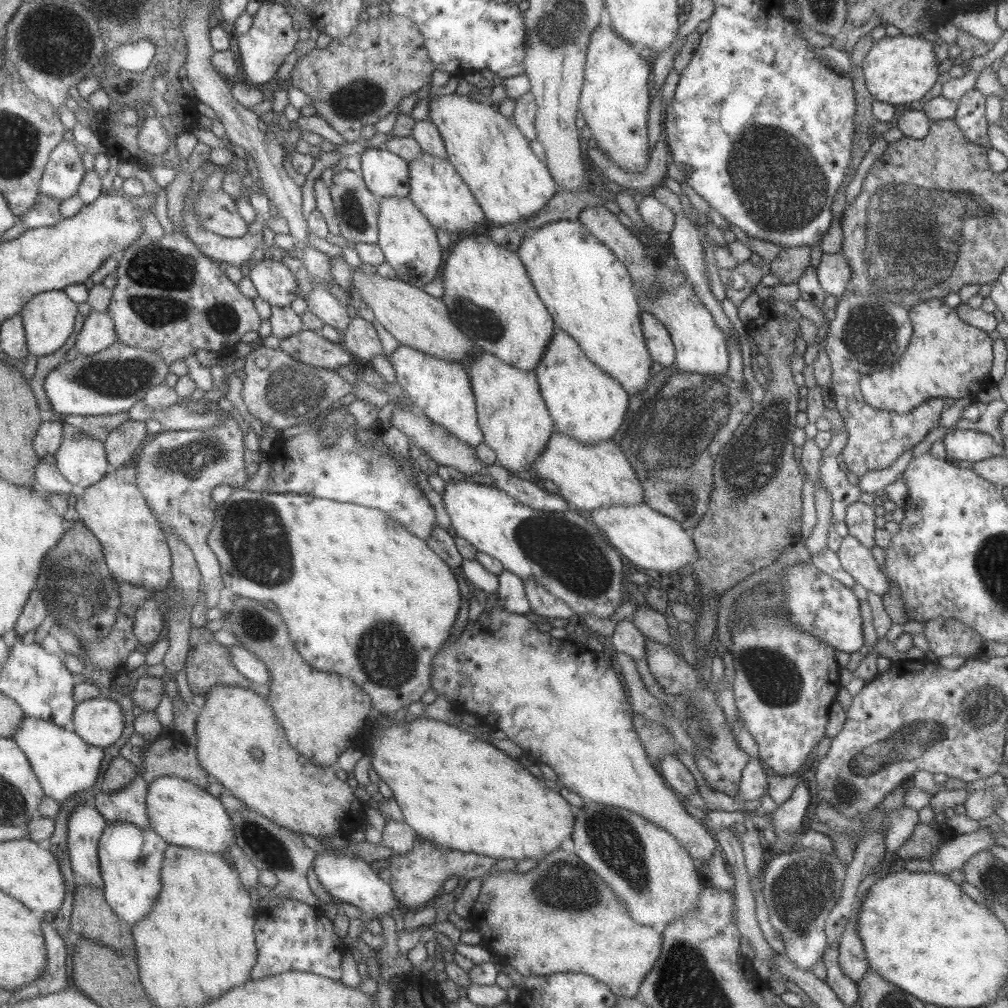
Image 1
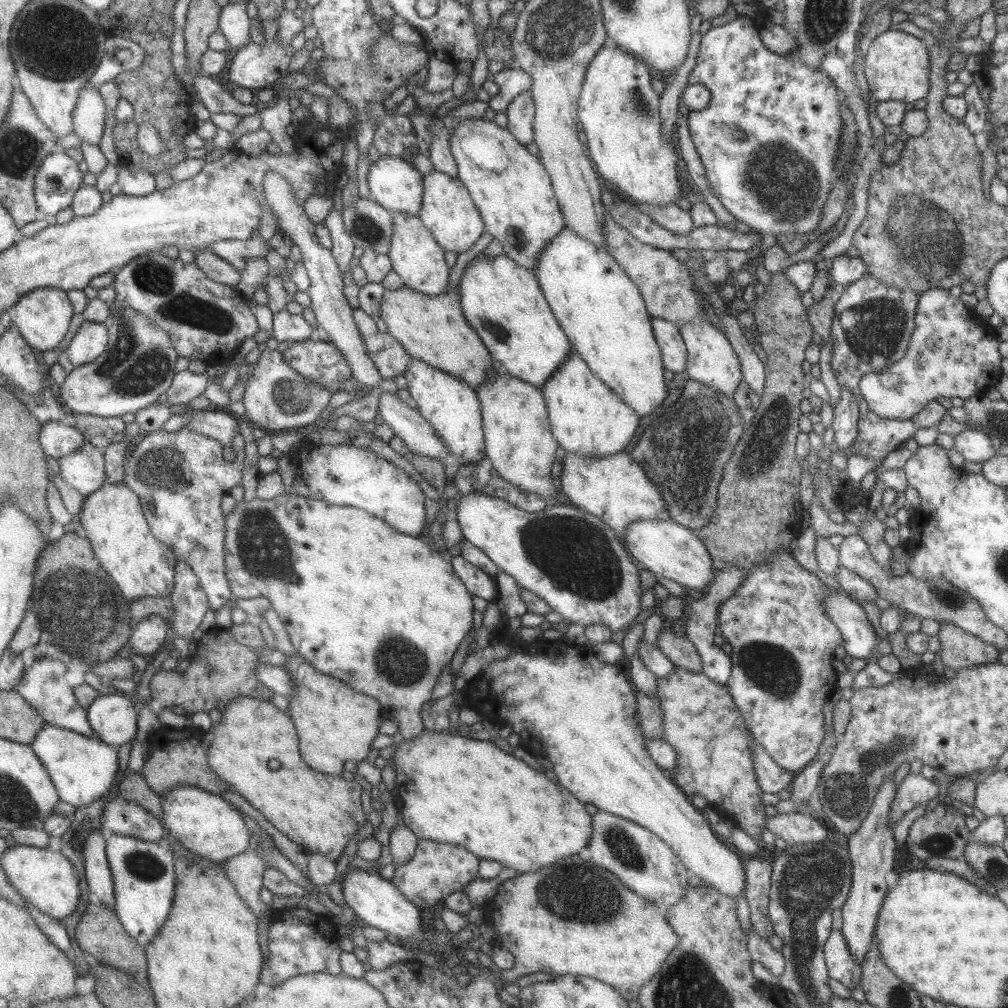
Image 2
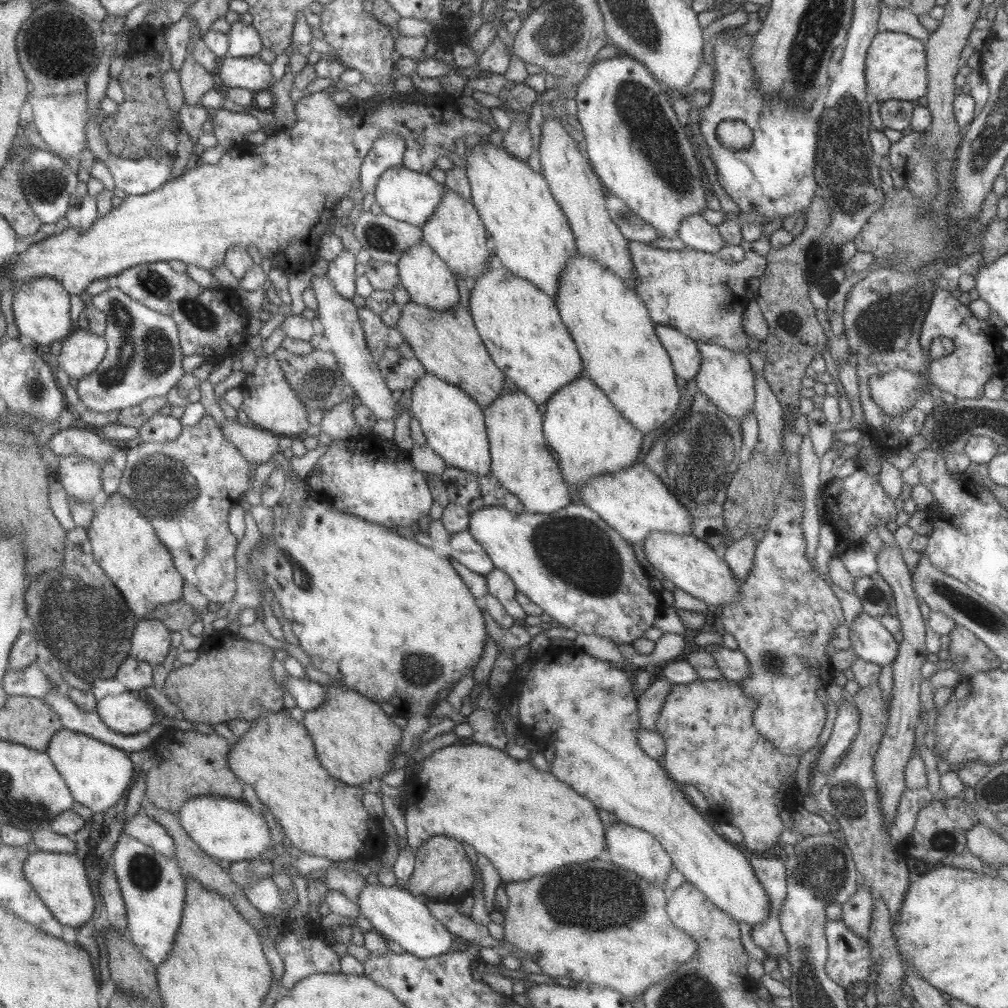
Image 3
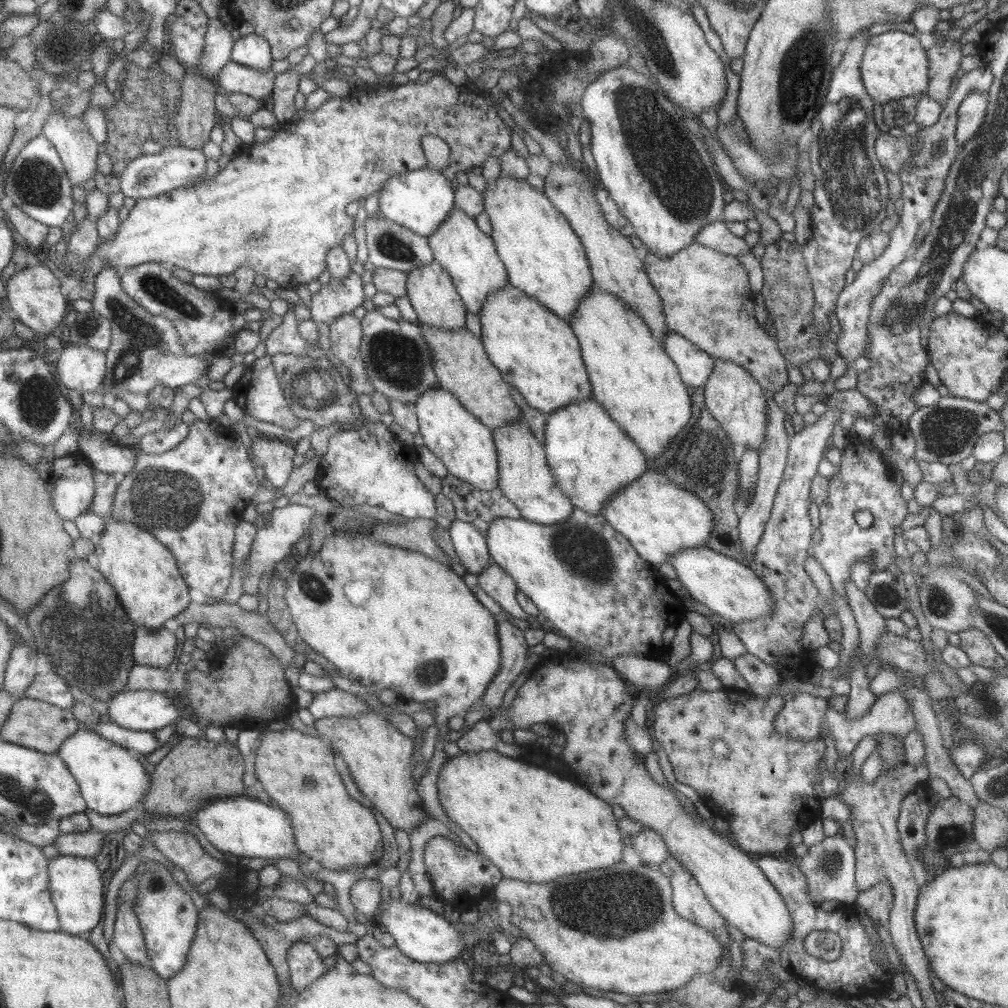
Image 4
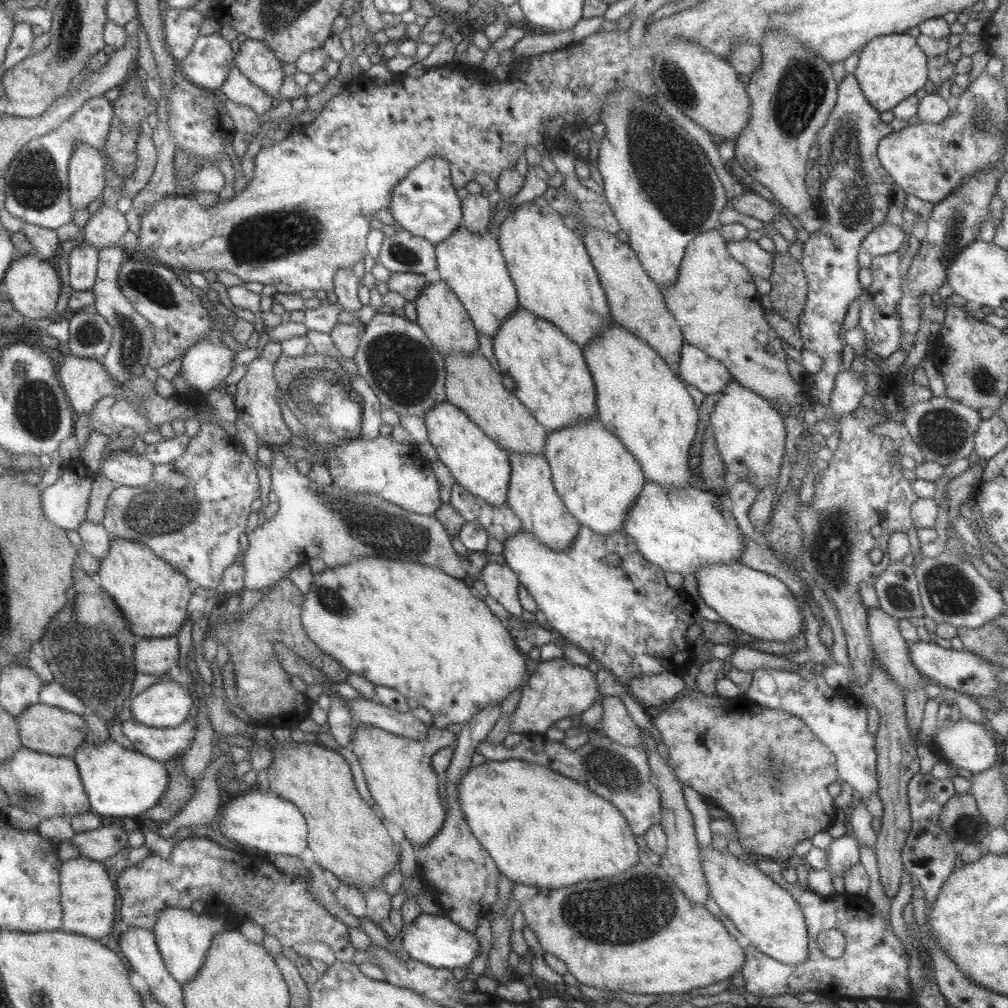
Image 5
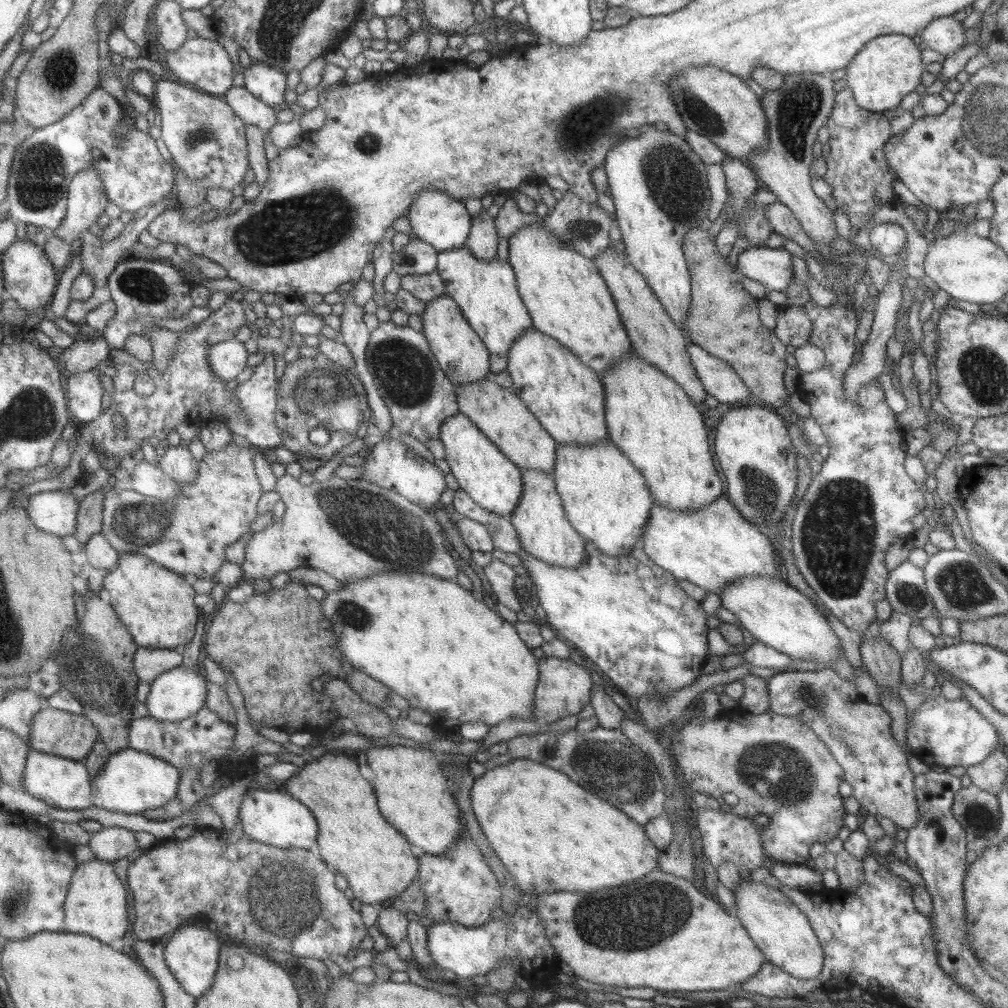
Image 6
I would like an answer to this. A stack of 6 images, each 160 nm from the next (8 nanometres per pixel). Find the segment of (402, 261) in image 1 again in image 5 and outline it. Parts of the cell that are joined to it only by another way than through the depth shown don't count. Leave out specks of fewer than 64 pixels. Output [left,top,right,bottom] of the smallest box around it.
[412,279,477,356]

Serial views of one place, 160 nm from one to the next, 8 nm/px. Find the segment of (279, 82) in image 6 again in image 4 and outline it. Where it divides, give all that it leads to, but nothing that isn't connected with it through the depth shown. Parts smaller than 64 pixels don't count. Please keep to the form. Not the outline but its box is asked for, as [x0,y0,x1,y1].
[232,32,274,71]

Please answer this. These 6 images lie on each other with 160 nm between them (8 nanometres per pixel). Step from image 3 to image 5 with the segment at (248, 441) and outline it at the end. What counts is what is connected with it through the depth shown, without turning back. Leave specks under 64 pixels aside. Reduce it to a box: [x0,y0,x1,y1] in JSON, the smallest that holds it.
[243,447,470,590]

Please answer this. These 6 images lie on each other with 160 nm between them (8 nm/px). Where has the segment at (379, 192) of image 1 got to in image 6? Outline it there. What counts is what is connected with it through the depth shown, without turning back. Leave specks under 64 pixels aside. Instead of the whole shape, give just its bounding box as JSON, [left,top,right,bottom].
[406,188,470,251]

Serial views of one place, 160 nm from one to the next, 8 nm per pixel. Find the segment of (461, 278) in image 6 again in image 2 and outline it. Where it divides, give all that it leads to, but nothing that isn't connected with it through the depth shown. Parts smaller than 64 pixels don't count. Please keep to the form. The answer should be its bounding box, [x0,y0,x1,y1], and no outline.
[416,168,486,255]

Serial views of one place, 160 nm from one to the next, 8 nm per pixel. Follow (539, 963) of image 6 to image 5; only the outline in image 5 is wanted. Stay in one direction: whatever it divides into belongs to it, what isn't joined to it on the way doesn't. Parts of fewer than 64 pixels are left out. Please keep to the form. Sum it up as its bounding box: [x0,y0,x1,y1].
[401,914,481,968]

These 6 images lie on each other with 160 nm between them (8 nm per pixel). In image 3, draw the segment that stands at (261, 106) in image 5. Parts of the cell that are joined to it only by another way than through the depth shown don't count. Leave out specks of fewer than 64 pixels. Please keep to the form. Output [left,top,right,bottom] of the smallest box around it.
[216,56,275,92]

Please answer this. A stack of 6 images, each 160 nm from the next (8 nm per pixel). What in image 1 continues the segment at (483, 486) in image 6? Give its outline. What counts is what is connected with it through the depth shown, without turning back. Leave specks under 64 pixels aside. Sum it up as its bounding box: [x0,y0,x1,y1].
[388,344,483,447]

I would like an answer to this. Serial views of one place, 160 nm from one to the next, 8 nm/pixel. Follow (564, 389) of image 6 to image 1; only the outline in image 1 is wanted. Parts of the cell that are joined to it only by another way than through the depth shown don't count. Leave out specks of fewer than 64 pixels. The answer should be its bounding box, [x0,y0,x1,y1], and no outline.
[440,233,555,371]

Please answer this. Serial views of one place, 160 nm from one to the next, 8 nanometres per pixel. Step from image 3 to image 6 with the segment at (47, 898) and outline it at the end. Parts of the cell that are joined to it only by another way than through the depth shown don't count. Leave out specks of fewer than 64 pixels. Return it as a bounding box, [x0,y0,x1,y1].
[66,860,129,945]

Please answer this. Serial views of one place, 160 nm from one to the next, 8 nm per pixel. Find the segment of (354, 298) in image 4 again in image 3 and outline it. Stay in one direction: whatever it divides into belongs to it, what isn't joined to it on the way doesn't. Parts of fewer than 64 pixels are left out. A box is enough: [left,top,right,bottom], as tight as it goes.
[326,247,355,299]

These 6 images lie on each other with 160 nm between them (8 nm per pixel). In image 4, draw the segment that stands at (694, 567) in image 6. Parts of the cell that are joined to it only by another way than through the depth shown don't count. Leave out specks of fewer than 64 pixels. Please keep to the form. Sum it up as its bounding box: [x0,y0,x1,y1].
[600,467,712,566]

